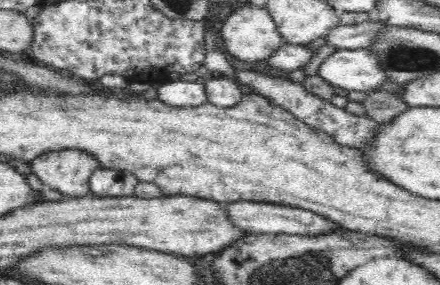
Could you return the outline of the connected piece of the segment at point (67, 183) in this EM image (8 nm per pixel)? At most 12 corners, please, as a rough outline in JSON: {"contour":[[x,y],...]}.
{"contour":[[76,149],[46,151],[31,171],[48,189],[86,196],[98,159]]}

